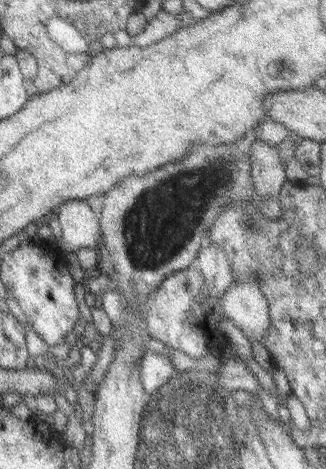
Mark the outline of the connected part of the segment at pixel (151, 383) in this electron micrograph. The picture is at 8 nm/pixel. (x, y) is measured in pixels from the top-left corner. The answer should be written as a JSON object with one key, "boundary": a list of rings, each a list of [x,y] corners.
{"boundary":[[[146,351],[141,357],[140,382],[149,395],[164,386],[174,374],[174,365],[167,356],[156,354],[154,351]]]}

